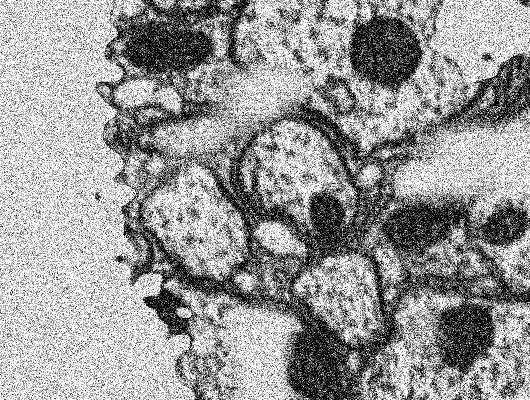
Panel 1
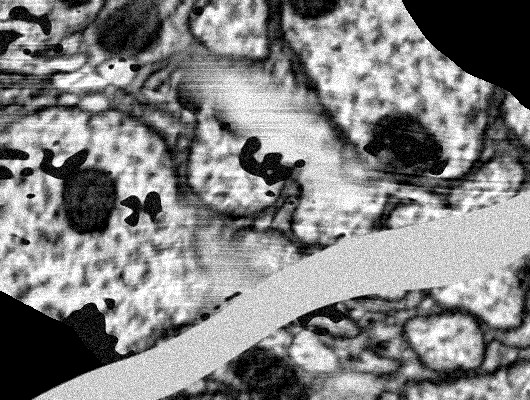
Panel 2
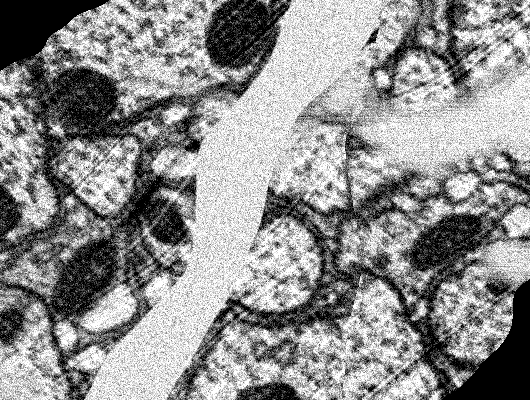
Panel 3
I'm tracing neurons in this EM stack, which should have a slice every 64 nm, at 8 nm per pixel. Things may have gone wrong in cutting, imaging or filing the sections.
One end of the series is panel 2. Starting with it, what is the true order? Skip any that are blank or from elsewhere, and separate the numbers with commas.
2, 1, 3

